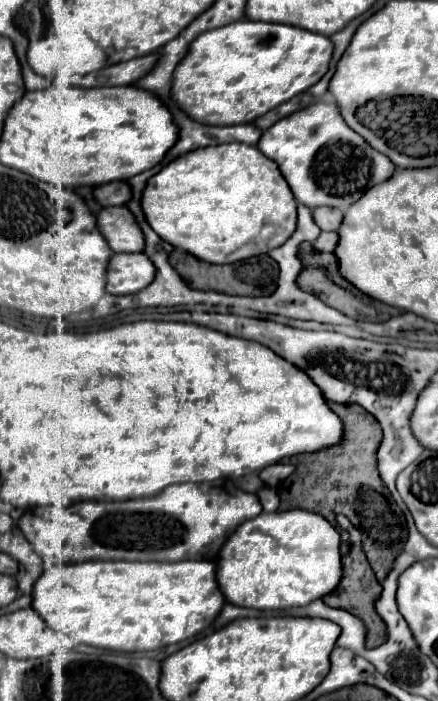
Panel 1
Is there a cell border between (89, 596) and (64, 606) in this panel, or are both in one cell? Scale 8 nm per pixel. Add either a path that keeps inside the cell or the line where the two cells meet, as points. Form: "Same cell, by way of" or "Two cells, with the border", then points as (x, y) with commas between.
Same cell, by way of (76, 602)

